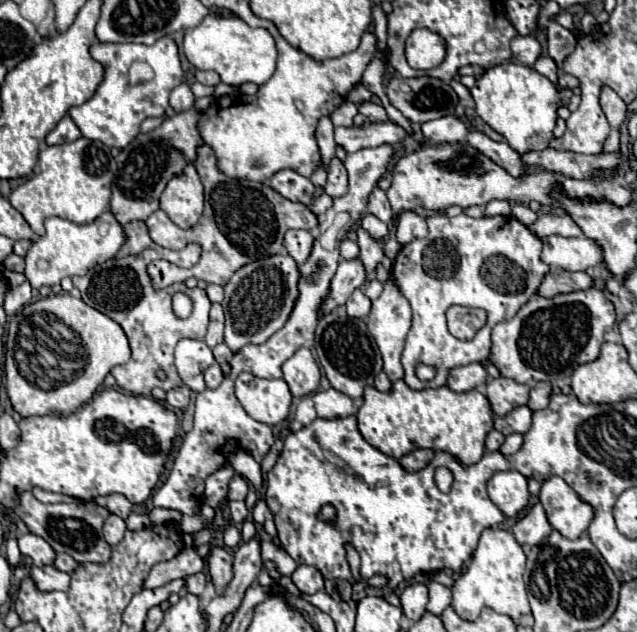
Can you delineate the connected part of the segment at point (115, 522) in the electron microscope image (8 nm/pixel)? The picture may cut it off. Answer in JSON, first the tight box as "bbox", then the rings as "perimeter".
{"bbox":[104,514,126,546],"perimeter":[[[110,514],[110,516],[106,518],[106,522],[104,522],[104,538],[106,538],[106,542],[108,542],[110,546],[118,544],[118,542],[122,540],[124,532],[126,532],[126,522],[124,522],[120,516]]]}

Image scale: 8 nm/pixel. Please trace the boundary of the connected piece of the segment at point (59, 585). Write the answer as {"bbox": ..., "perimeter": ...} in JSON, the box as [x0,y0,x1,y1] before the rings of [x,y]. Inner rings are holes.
{"bbox":[30,566,70,592],"perimeter":[[[30,566],[30,578],[34,580],[36,588],[40,592],[52,592],[52,590],[68,590],[70,588],[70,576],[56,570],[54,566]]]}

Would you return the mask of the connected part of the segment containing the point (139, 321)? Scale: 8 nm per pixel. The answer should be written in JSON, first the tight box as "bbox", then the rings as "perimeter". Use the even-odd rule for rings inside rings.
{"bbox":[72,220,210,396],"perimeter":[[[134,220],[134,222],[126,224],[124,230],[128,230],[128,242],[122,246],[122,250],[128,250],[128,252],[118,254],[116,258],[90,268],[84,276],[74,276],[72,282],[74,282],[74,286],[78,286],[82,300],[88,306],[96,308],[98,312],[110,316],[114,322],[118,322],[130,340],[132,360],[128,364],[116,366],[112,370],[112,376],[116,378],[118,386],[124,388],[126,392],[144,394],[144,396],[148,396],[152,392],[152,388],[162,388],[168,392],[168,390],[178,388],[182,384],[182,380],[174,368],[174,348],[176,348],[178,340],[182,340],[182,338],[204,340],[206,328],[208,328],[210,300],[202,288],[186,288],[186,284],[172,284],[168,288],[156,290],[152,286],[148,272],[146,272],[146,266],[152,260],[164,258],[180,268],[190,268],[198,262],[202,248],[198,244],[188,244],[184,250],[178,250],[178,252],[168,250],[168,248],[164,250],[152,242],[148,228],[142,220]],[[178,290],[186,292],[192,298],[194,310],[200,314],[198,318],[184,322],[184,320],[174,316],[172,294]],[[158,370],[166,372],[166,382],[158,378]]]}

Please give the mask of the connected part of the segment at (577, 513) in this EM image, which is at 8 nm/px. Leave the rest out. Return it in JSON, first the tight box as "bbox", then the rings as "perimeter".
{"bbox":[538,476,594,540],"perimeter":[[[560,476],[544,480],[538,498],[552,528],[570,540],[582,536],[594,518],[592,506],[584,502]]]}

